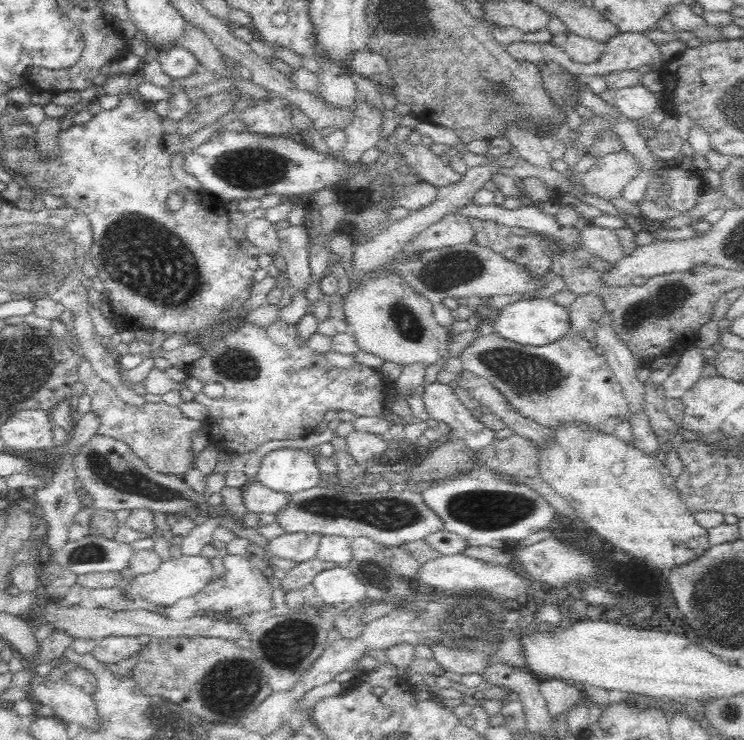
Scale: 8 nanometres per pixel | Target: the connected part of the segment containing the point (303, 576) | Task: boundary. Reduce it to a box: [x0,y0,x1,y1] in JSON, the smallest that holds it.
[278,558,335,594]

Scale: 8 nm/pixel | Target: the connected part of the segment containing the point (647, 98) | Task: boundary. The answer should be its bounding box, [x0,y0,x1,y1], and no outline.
[612,83,659,123]

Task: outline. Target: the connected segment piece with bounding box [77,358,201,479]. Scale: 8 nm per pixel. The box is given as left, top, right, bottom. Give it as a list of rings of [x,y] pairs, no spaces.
[[[86,358],[80,359],[77,373],[78,381],[84,384],[82,394],[90,398],[89,413],[98,421],[95,436],[126,443],[134,456],[156,474],[170,474],[183,479],[190,472],[190,468],[196,468],[199,453],[194,452],[192,442],[193,434],[201,422],[186,418],[182,409],[161,400],[143,403],[124,402],[114,392],[111,384],[96,376]]]

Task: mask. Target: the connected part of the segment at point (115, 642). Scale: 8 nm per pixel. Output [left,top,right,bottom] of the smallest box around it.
[91,636,142,666]

